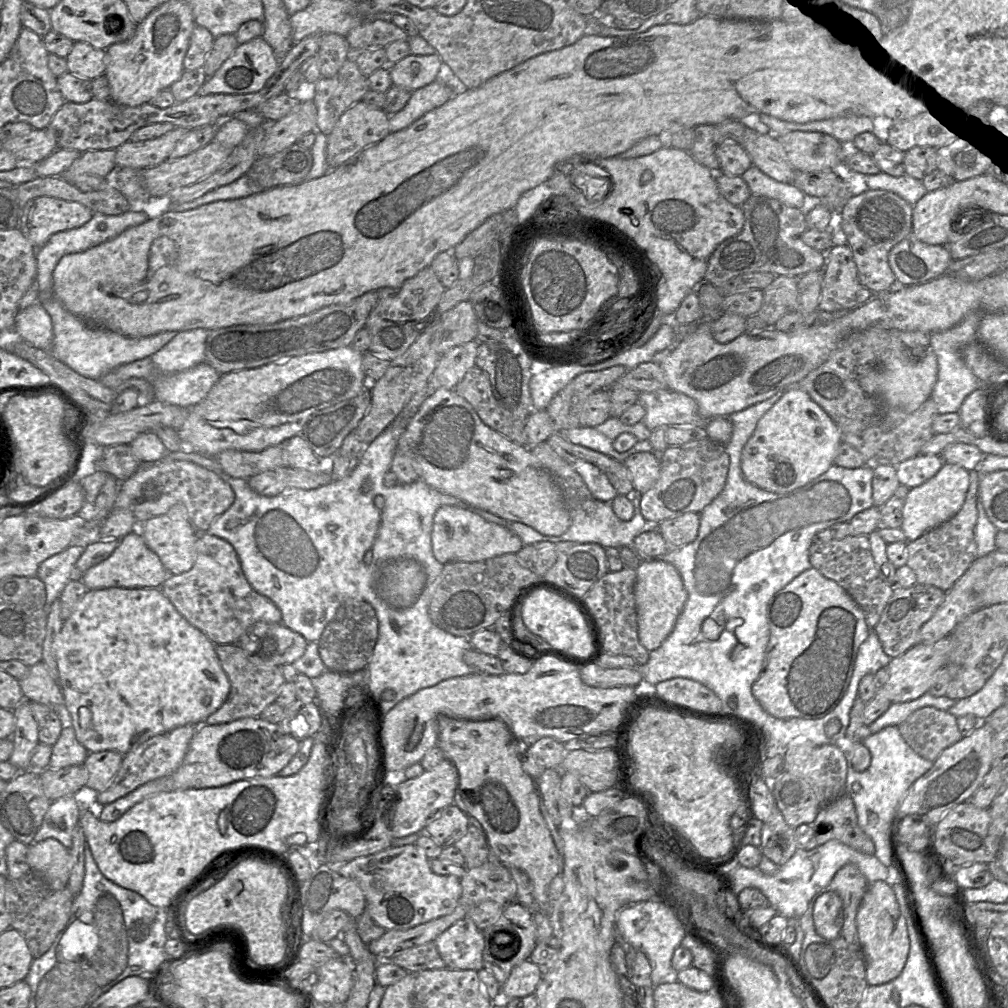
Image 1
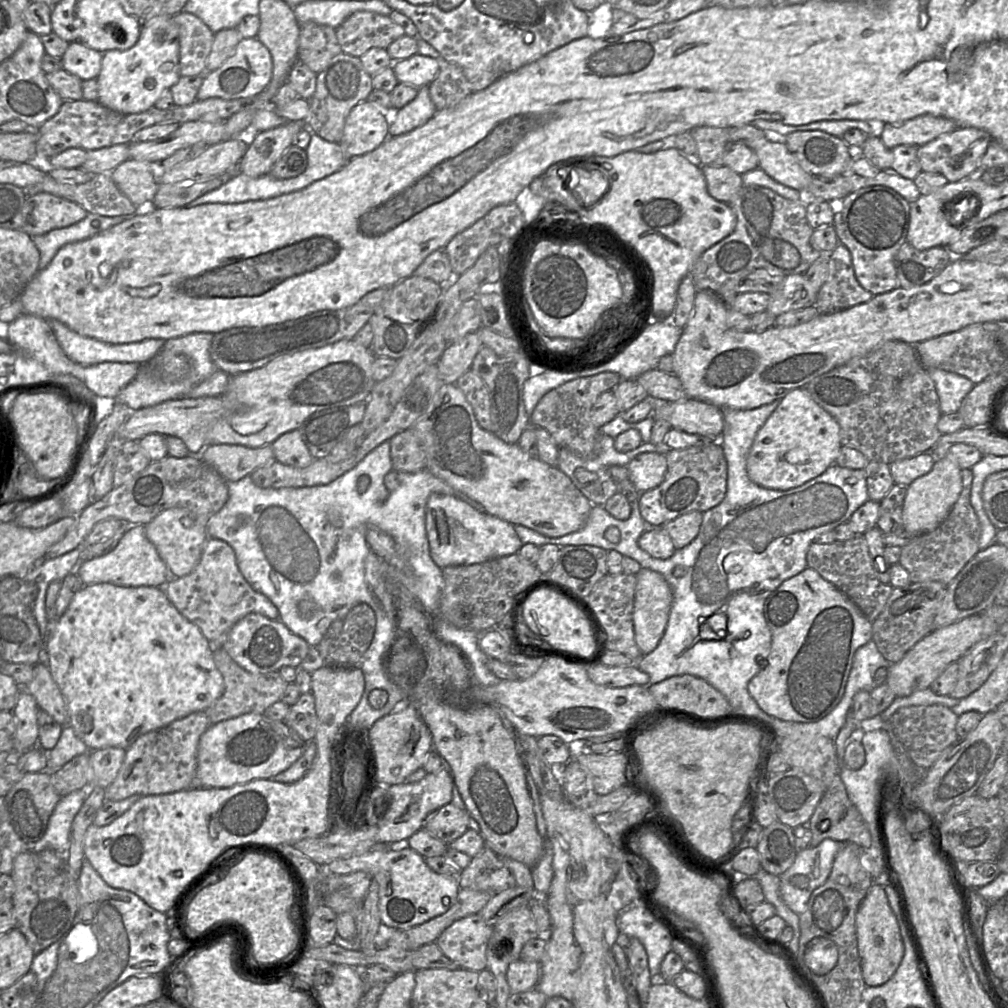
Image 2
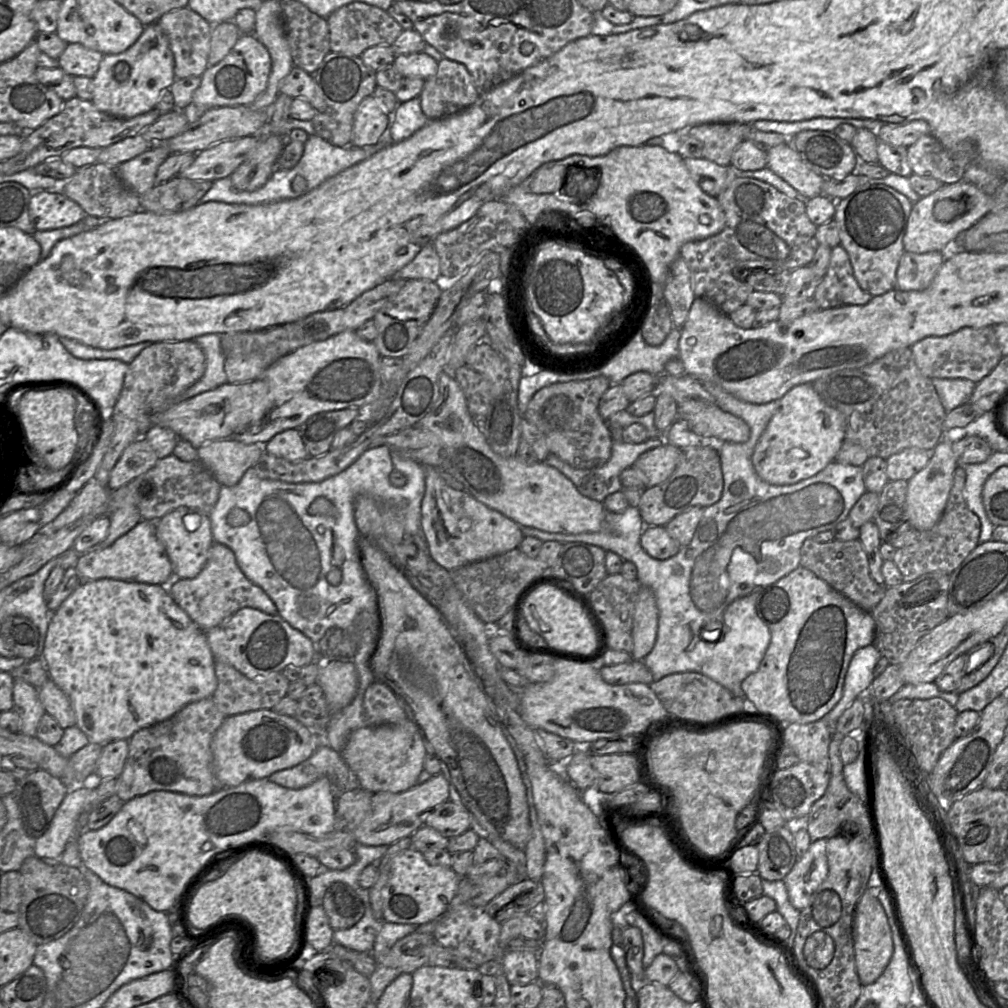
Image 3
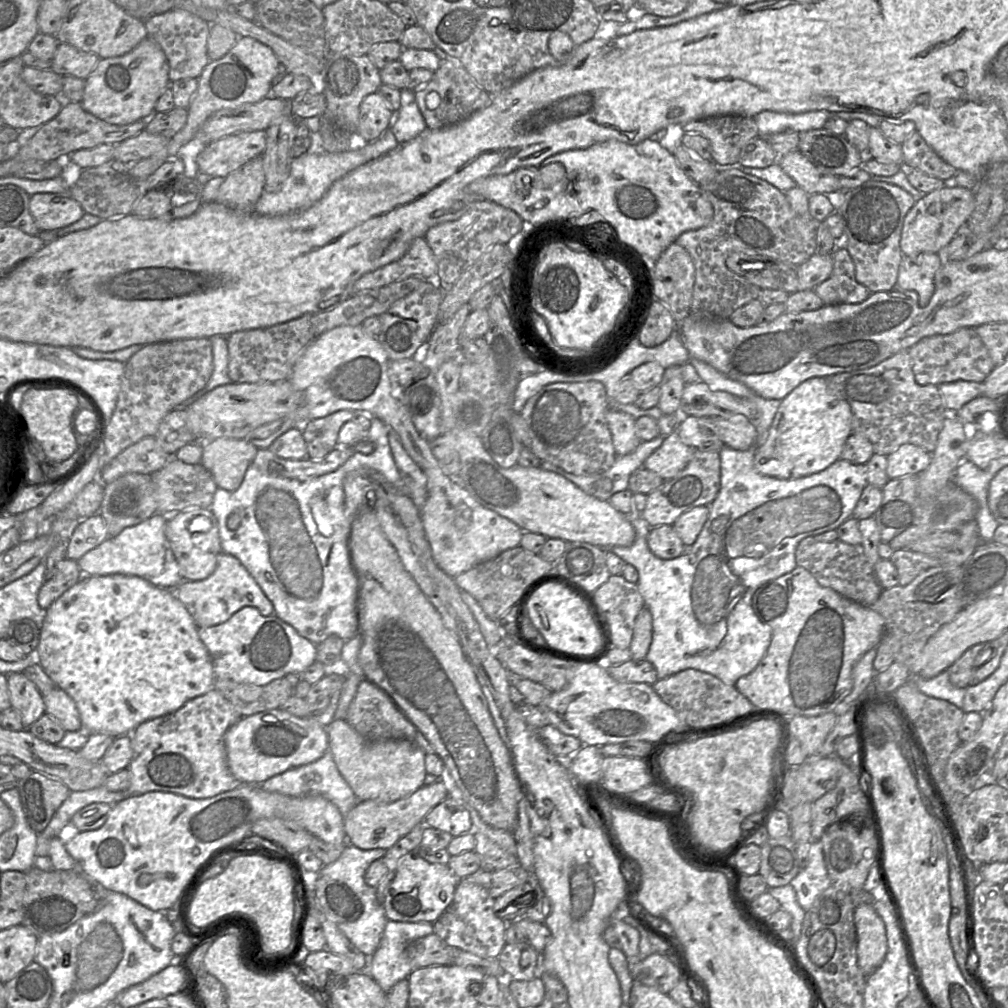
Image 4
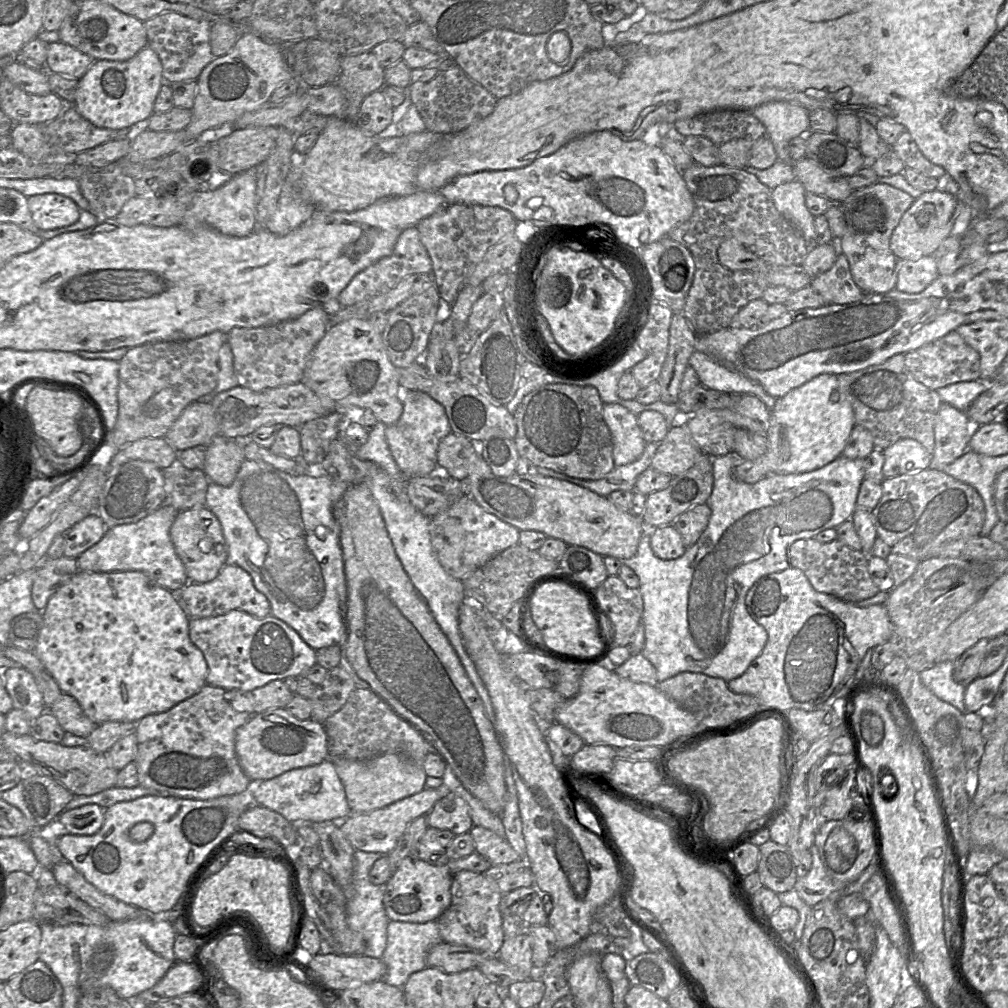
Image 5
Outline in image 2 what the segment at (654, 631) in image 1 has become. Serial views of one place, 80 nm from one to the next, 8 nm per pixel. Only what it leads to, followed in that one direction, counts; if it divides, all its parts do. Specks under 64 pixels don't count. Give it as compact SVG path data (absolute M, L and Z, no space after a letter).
M641 567L636 574L633 627L642 655L652 652L663 637L672 601L673 594L664 577Z

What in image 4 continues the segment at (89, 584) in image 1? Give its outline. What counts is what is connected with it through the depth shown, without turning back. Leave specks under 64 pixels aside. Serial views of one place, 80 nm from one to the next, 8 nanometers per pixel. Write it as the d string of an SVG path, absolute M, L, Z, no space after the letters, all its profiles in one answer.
M155 513L139 524L124 528L115 537L108 537L77 560L82 575L123 574L138 576L155 586L174 589L183 581L183 578L179 564L165 536L166 522L166 515Z

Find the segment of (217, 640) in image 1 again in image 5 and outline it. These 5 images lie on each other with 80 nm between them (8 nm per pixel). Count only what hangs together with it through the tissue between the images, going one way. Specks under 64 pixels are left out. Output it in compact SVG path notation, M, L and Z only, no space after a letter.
M226 563L213 580L206 583L189 582L173 593L177 593L180 607L190 618L215 617L232 610L241 610L257 618L271 613L268 599L255 588L249 573L231 563Z

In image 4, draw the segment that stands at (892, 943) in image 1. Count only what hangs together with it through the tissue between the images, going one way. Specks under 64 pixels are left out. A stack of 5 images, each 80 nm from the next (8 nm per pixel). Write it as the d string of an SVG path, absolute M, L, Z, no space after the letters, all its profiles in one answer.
M870 904L856 907L854 923L858 965L867 979L883 963L887 953L885 923Z

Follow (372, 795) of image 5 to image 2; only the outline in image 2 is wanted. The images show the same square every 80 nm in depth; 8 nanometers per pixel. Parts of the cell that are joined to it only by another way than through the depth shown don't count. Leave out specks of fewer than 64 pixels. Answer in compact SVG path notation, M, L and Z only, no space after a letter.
M409 701L377 720L366 733L374 751L377 784L395 785L406 782L410 774L423 767L428 753L433 749L429 729L415 704Z

